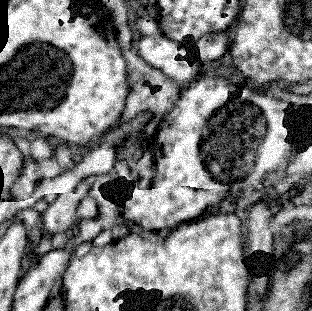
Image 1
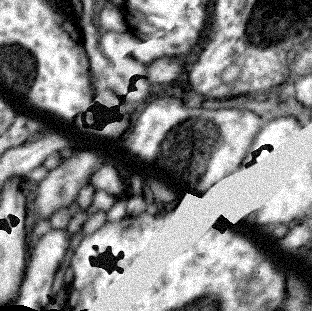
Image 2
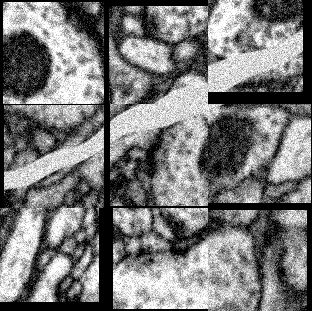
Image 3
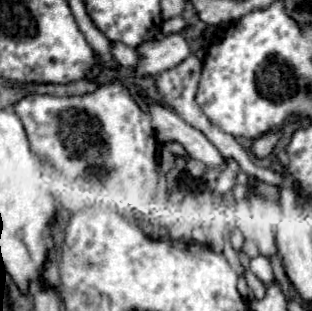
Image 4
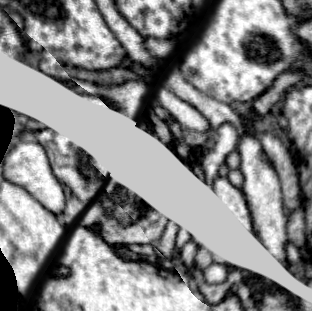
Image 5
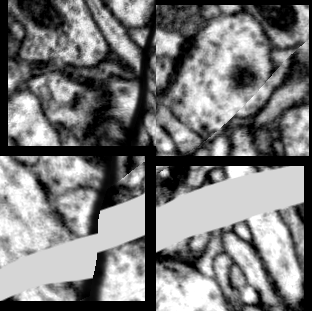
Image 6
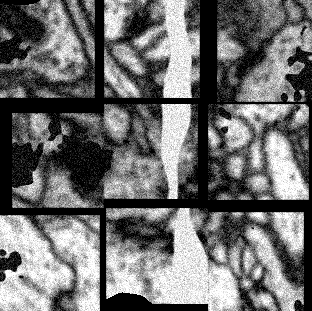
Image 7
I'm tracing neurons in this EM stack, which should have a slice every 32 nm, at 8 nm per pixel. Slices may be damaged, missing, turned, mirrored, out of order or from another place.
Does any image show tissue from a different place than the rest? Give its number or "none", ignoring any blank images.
none

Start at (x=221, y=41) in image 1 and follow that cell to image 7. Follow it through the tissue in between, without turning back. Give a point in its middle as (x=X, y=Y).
(x=121, y=52)

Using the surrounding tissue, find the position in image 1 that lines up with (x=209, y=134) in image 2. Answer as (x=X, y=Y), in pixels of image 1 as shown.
(x=257, y=121)

